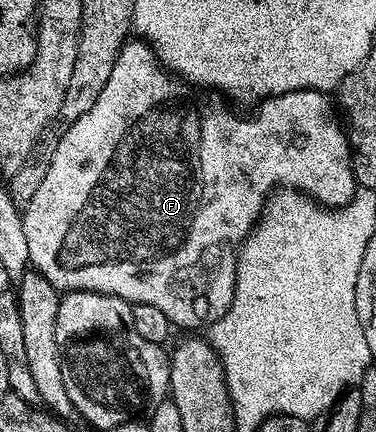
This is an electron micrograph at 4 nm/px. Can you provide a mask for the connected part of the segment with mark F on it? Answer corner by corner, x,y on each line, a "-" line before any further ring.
140,39
126,41
119,51
119,59
115,59
111,76
107,78
107,87
103,87
103,91
99,91
99,99
95,99
95,107
87,111
81,125
77,124
77,129
72,128
73,133
65,137
65,145
56,146
56,160
52,160
51,167
46,168
47,176
39,186
39,191
35,191
31,203
24,206
21,222
27,235
27,251
32,268
43,274
58,291
110,293
112,297
121,297
133,305
151,303
159,307
159,311
163,311
163,315
167,315
167,319
171,319
178,330
201,331
213,325
231,307
237,282
237,254
241,252
245,238
253,232
254,225
260,221
265,202
274,190
278,187
292,187
308,195
322,207
347,205
353,198
355,182
347,133
331,101
329,106
325,97
328,96
324,92
315,89
291,91
284,93
282,97
266,97
256,106
257,113
250,117
240,117
229,110
228,100
209,91
198,91
170,73
157,58
153,46

